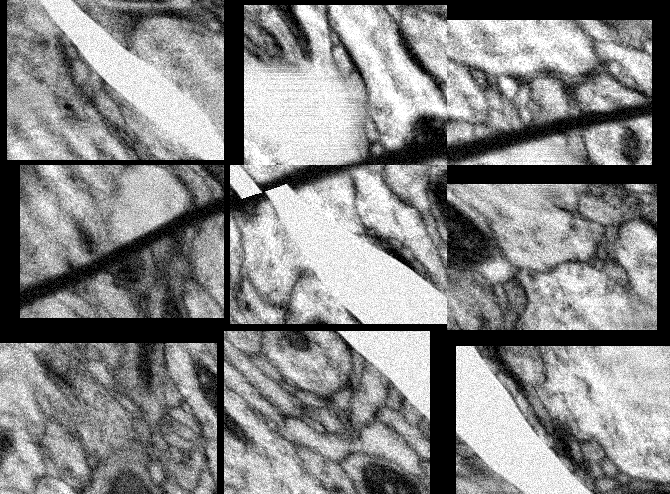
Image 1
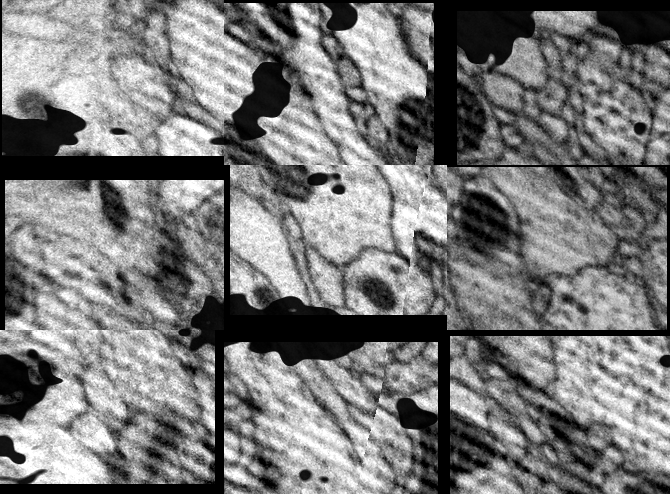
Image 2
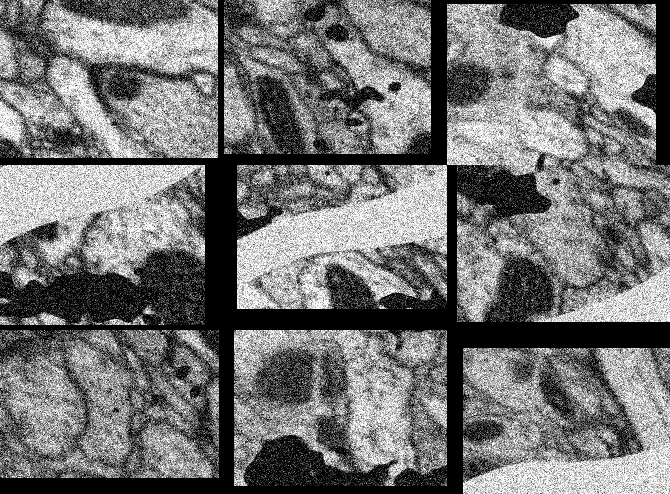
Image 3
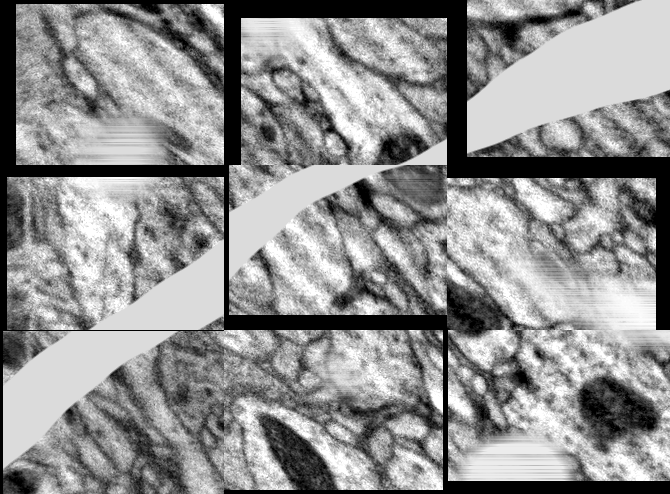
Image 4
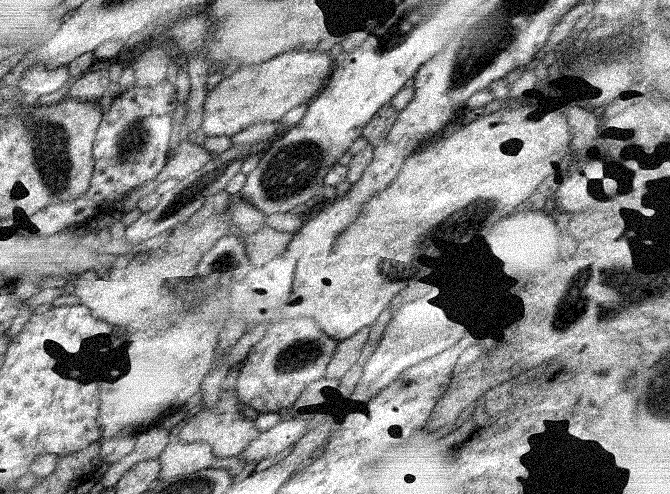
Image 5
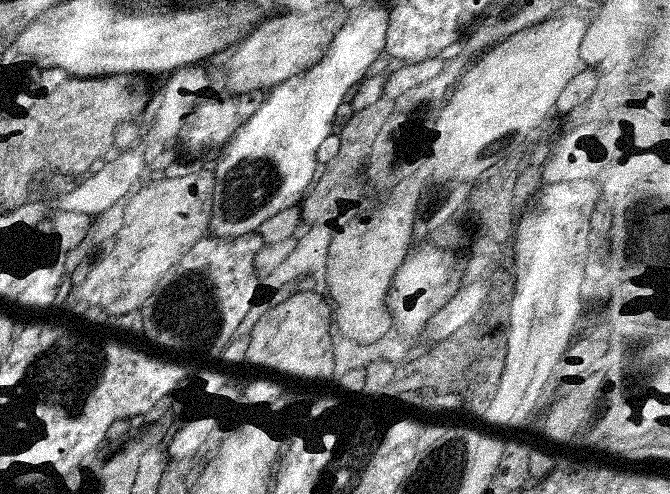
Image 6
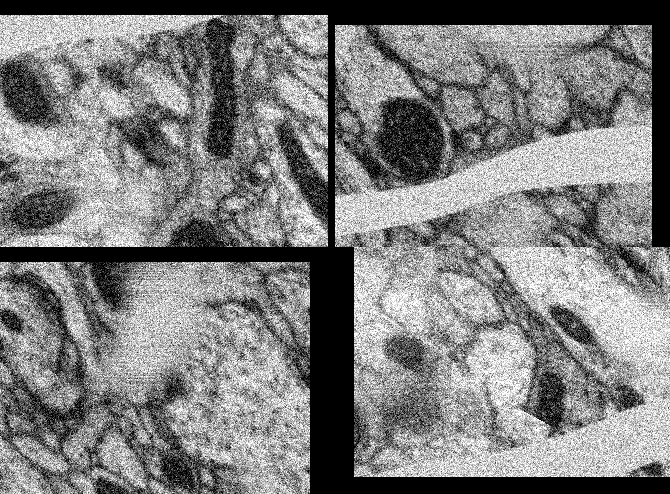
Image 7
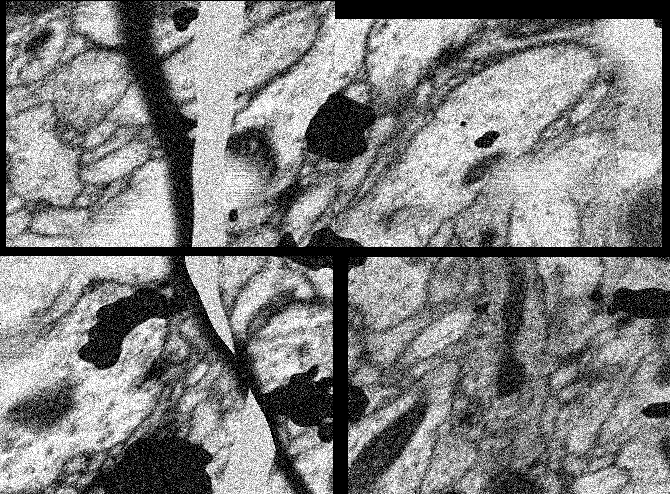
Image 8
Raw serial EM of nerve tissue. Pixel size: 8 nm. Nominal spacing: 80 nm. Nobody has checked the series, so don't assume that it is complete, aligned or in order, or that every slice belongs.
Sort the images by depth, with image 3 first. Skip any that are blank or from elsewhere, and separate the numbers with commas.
3, 6, 4, 8, 7, 1, 2, 5

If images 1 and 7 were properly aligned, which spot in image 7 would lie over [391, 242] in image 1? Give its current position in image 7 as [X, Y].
[39, 287]

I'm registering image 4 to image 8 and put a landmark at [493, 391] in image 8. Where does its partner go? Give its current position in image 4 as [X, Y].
[198, 406]

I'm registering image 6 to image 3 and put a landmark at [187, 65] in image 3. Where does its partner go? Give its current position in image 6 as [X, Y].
[71, 62]

